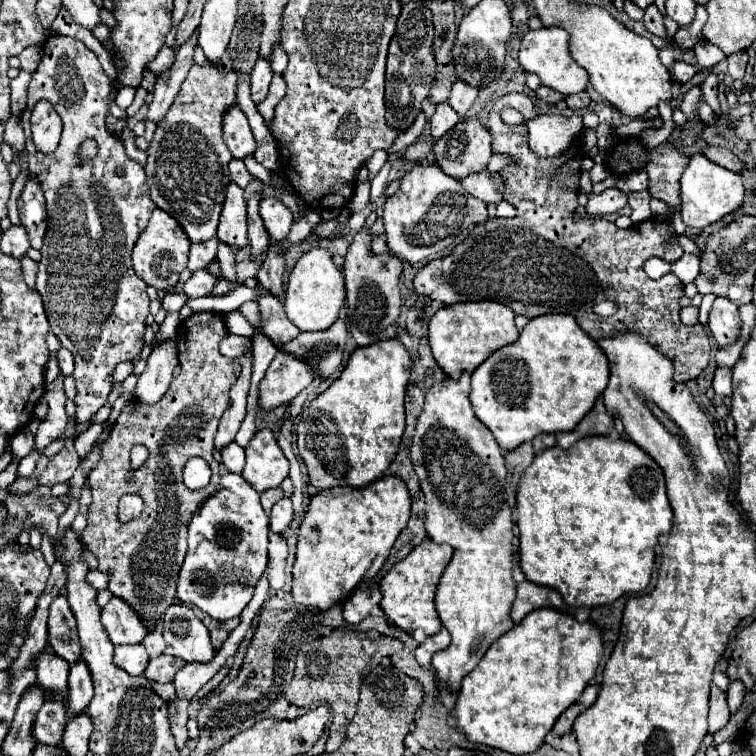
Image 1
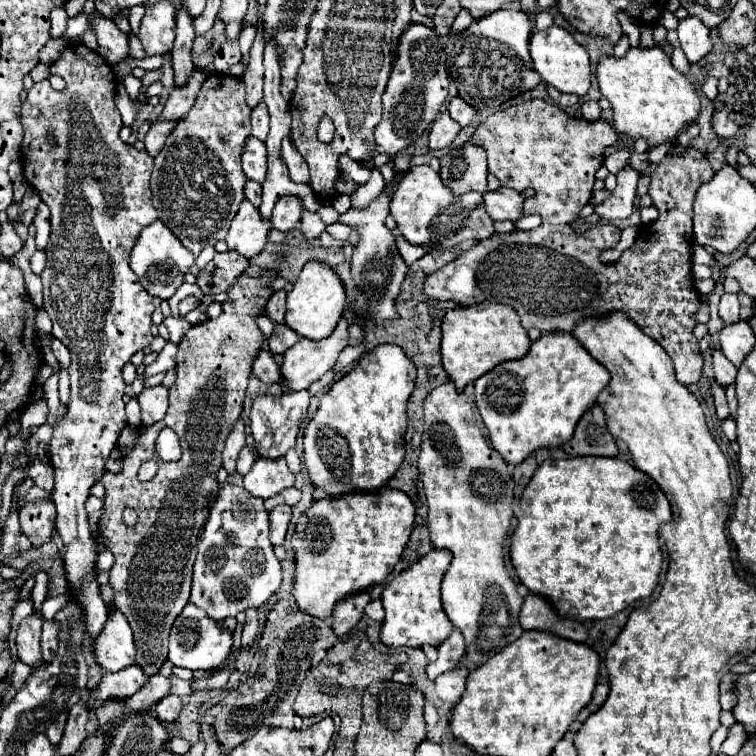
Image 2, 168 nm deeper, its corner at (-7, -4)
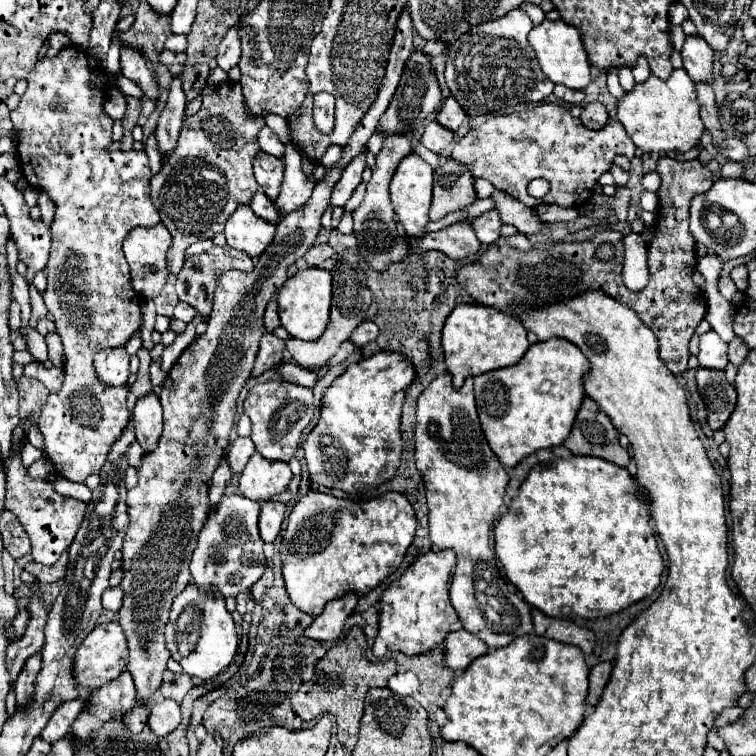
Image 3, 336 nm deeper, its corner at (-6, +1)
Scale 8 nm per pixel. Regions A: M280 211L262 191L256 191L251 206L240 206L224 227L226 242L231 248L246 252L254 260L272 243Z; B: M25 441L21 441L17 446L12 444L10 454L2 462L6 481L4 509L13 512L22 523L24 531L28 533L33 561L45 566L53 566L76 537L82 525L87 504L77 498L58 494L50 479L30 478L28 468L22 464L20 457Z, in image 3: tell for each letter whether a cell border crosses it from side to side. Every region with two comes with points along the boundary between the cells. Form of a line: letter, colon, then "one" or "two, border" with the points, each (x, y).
A: two, border (250, 207), (257, 215), (275, 225)
B: one

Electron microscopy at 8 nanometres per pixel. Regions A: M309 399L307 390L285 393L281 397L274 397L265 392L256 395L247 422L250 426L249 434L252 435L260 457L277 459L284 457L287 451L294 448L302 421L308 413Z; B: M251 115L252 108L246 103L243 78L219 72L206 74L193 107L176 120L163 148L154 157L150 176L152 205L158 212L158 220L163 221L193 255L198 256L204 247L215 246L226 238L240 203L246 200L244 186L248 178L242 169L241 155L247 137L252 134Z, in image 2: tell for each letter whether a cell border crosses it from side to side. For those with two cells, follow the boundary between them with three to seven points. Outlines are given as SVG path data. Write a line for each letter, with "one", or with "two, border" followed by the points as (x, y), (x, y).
A: one
B: one

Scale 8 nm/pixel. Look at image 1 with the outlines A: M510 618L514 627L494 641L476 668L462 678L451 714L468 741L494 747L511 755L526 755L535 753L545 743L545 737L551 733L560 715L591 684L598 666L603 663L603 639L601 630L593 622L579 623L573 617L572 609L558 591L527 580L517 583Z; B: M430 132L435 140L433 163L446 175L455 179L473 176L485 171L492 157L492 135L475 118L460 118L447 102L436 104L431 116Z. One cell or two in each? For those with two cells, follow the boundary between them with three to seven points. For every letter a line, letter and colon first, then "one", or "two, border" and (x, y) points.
A: two, border (571, 613), (556, 611), (552, 607), (537, 608), (514, 624)
B: two, border (461, 118), (450, 130), (447, 130), (435, 140)

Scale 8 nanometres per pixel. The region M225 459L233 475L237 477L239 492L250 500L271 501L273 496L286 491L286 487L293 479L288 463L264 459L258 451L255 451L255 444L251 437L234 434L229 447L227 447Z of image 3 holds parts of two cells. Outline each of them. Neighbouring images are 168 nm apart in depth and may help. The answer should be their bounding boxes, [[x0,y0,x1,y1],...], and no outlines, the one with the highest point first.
[[225,434,255,477],[237,451,293,501]]

